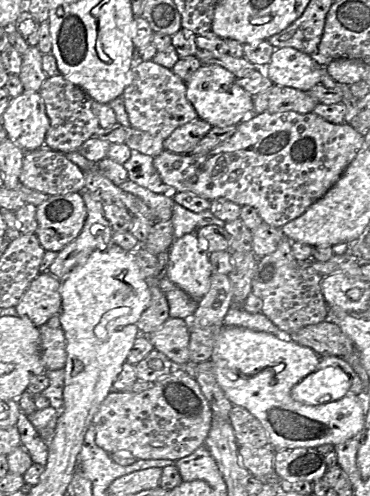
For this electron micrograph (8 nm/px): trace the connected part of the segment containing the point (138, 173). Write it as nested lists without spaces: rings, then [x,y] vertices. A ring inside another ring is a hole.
[[[131,150],[131,156],[123,166],[127,171],[128,179],[134,183],[163,195],[173,195],[172,188],[163,183],[153,164],[152,156]]]

